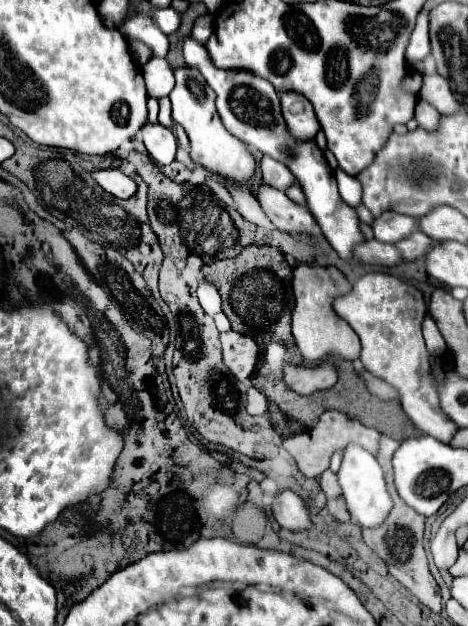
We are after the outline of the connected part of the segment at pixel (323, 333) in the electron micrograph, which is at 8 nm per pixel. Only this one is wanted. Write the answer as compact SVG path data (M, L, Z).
M298 265L294 269L292 289L296 307L292 313L292 335L296 347L304 361L318 363L326 357L338 357L354 361L360 355L360 341L356 333L332 311L332 301L350 291L348 279L336 267L316 267L316 265Z

